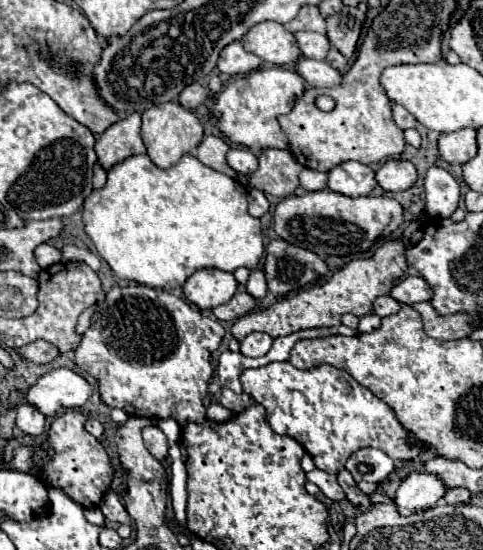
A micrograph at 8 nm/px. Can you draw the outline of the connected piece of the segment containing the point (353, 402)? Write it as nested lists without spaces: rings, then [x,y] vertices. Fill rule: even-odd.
[[[272,362],[262,368],[256,368],[256,370],[244,370],[240,376],[240,382],[244,386],[244,392],[250,394],[256,402],[260,402],[266,408],[266,418],[268,418],[268,424],[272,426],[272,430],[276,434],[284,434],[284,436],[298,440],[306,448],[306,452],[312,456],[316,468],[320,468],[328,474],[340,472],[340,468],[344,468],[346,460],[356,450],[366,448],[366,446],[384,450],[388,456],[392,456],[394,462],[414,460],[416,456],[426,452],[426,446],[422,442],[414,440],[412,432],[408,432],[408,428],[404,428],[396,420],[396,414],[392,412],[392,408],[388,408],[388,404],[384,404],[380,398],[376,398],[364,386],[360,386],[348,372],[338,370],[330,364],[320,364],[312,370],[298,370],[290,362]]]

